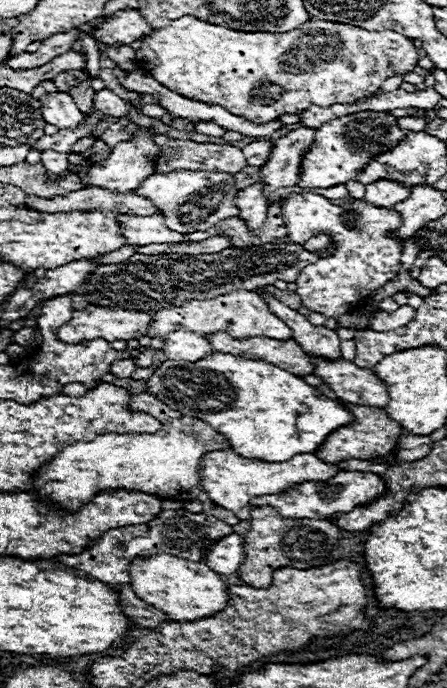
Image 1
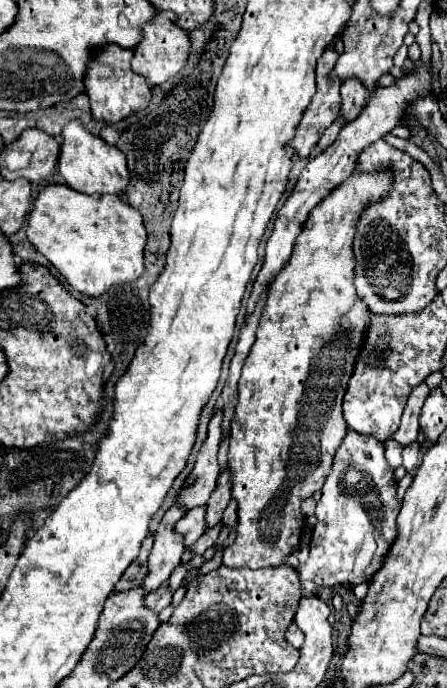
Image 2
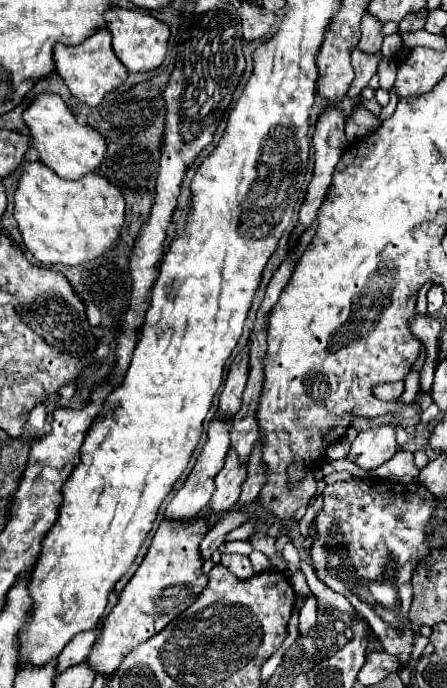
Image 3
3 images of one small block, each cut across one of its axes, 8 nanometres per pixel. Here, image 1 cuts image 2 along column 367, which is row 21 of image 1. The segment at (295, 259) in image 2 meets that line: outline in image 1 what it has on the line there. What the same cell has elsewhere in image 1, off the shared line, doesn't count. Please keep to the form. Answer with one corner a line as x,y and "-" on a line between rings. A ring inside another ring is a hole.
182,16
168,26
154,30
136,50
138,66
152,74
164,88
178,92
190,100
218,104
228,112
242,116
254,124
266,124
282,114
298,114
310,106
332,106
356,102
366,94
382,88
384,80
394,74
410,72
418,64
418,48
410,38
394,32
370,32
358,26
308,20
290,32
240,32
218,24
204,22
194,16

